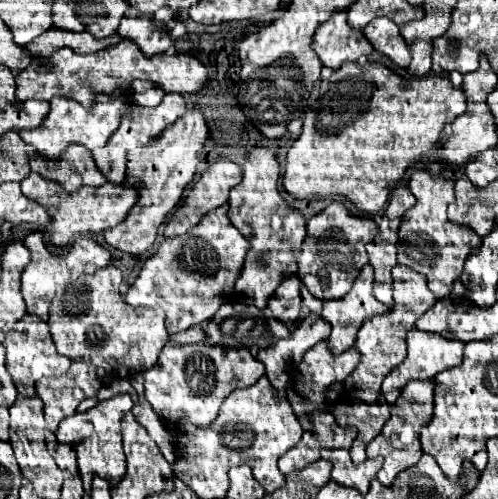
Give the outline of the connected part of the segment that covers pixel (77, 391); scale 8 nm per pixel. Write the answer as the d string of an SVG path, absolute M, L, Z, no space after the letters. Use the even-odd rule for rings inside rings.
M86 360L72 362L70 370L58 378L42 378L36 384L36 394L44 402L46 428L54 432L58 422L74 416L78 404L86 398L94 398L100 386L96 366Z

